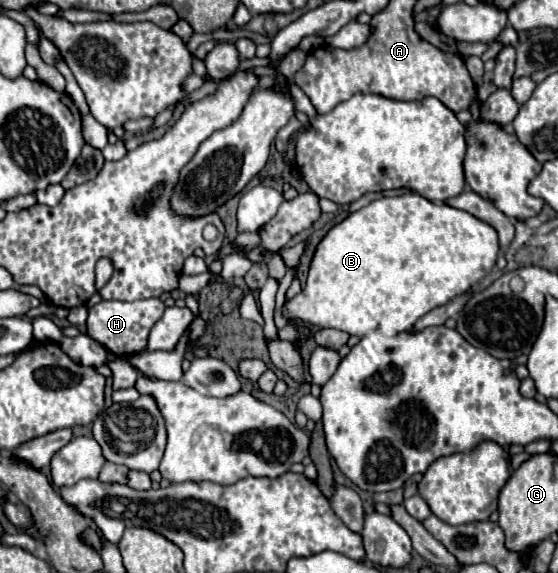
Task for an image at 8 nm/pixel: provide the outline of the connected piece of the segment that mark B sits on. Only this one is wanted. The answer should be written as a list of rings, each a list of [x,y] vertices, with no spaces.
[[[416,193],[382,197],[348,215],[342,223],[328,231],[314,253],[306,287],[300,295],[282,305],[282,317],[316,327],[340,329],[358,337],[378,331],[382,323],[394,333],[402,333],[428,311],[464,295],[470,287],[484,279],[496,265],[498,251],[500,245],[496,229],[466,211],[452,209],[444,203],[430,203]]]

